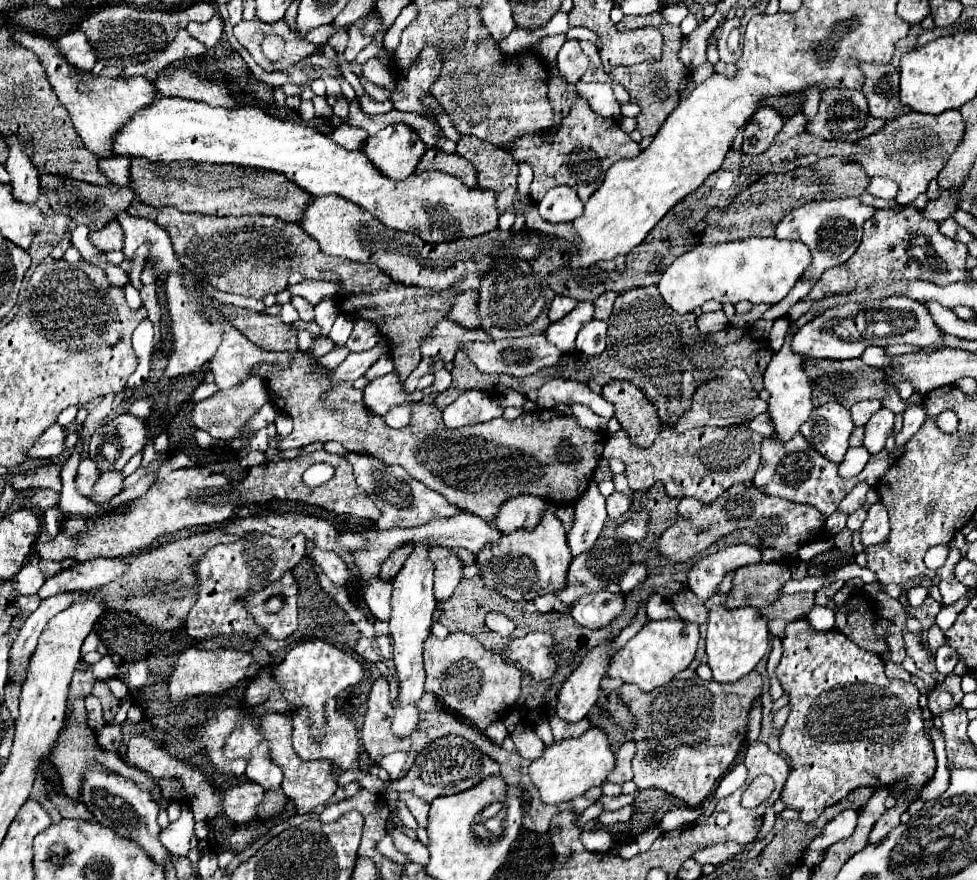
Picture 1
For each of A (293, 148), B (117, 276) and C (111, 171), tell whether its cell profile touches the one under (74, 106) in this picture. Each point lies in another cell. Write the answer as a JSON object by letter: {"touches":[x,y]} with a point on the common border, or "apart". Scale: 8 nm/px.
{"A":{"touches":[127,122]},"B":"apart","C":{"touches":[105,156]}}

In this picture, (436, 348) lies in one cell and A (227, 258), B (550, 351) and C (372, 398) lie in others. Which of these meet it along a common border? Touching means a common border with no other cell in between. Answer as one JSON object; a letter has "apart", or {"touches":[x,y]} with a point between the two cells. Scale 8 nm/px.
{"A":{"touches":[428,335]},"B":{"touches":[474,341]},"C":"apart"}

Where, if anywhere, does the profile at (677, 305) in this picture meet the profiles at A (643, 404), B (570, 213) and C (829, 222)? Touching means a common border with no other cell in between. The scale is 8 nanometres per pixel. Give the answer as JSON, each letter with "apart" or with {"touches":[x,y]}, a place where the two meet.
{"A":"apart","B":"apart","C":{"touches":[804,244]}}

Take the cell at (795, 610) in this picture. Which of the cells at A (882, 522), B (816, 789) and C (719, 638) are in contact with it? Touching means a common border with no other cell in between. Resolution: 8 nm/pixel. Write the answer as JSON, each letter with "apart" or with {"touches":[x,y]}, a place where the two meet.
{"A":"apart","B":{"touches":[788,623]},"C":{"touches":[767,622]}}

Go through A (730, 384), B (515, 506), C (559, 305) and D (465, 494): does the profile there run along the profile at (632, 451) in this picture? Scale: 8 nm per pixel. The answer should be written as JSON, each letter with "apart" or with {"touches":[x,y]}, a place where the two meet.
{"A":{"touches":[705,426]},"B":"apart","C":"apart","D":{"touches":[604,445]}}

